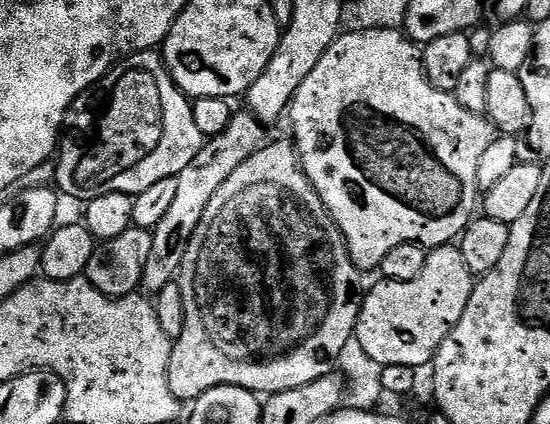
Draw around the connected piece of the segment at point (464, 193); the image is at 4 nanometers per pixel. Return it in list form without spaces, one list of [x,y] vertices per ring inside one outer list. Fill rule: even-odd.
[[[397,29],[360,30],[358,32],[343,32],[334,38],[334,42],[324,51],[320,63],[312,67],[312,75],[300,83],[288,110],[288,121],[294,124],[292,144],[298,154],[298,164],[301,165],[306,178],[312,183],[316,195],[330,212],[330,218],[342,233],[350,252],[352,263],[360,271],[377,270],[381,266],[384,255],[392,251],[392,247],[400,247],[400,243],[416,243],[427,247],[449,245],[461,238],[463,231],[469,227],[480,201],[480,190],[476,183],[476,167],[484,155],[484,150],[492,139],[492,126],[483,114],[468,111],[468,107],[460,107],[453,93],[445,93],[436,87],[426,77],[422,66],[422,54],[419,46]]]

